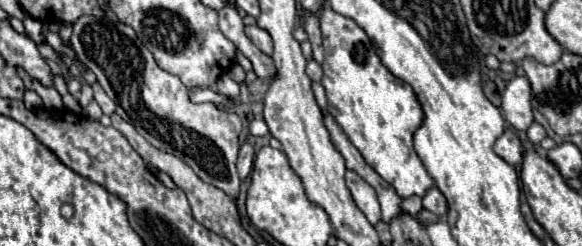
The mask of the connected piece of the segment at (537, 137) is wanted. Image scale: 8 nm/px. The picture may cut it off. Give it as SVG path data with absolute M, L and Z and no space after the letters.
M532 123L532 125L528 127L526 135L528 135L528 139L530 139L534 145L540 145L540 141L546 137L546 131L544 131L544 127L542 127L542 125Z

